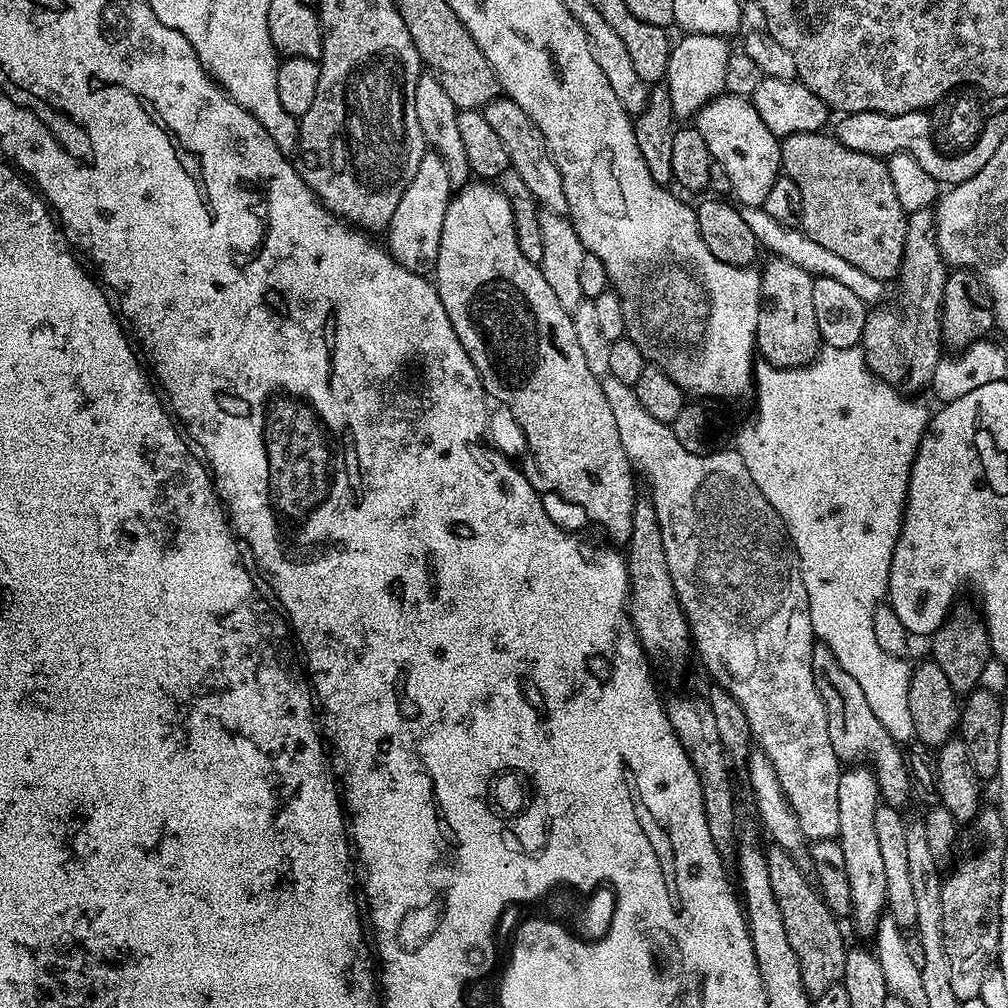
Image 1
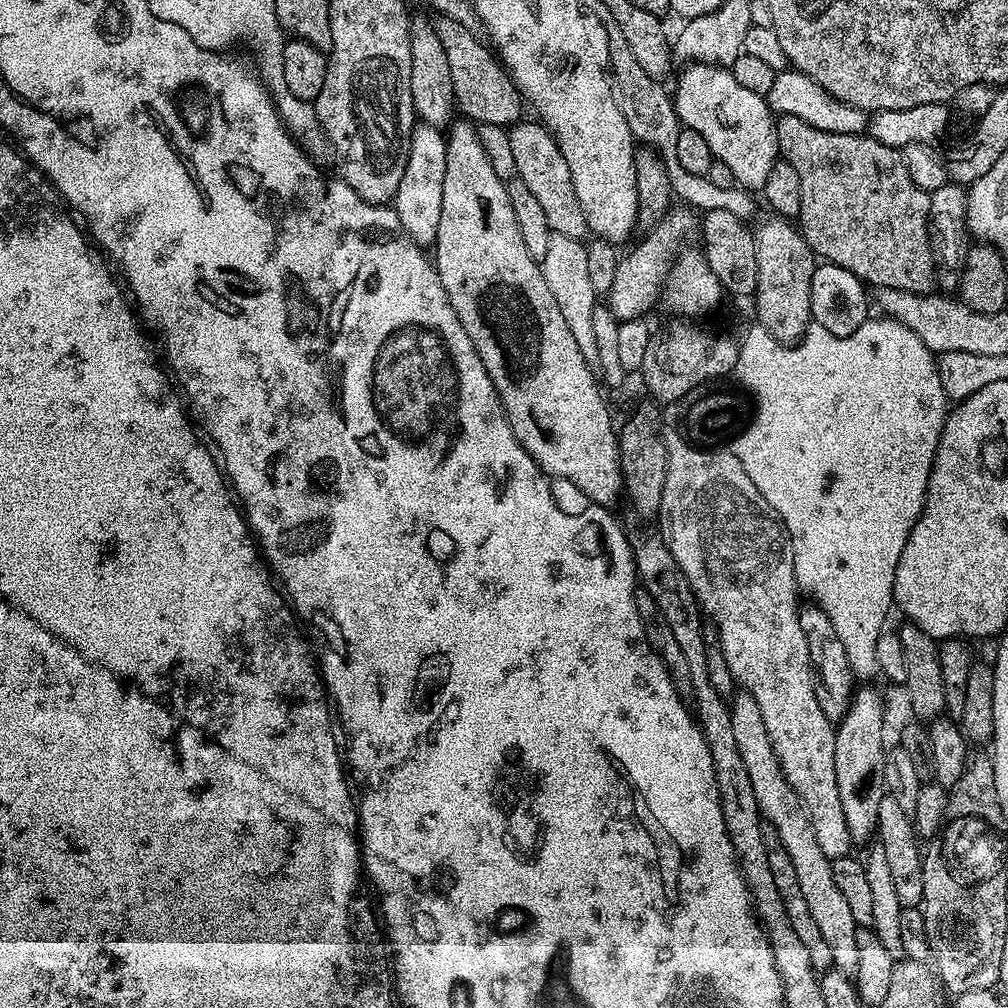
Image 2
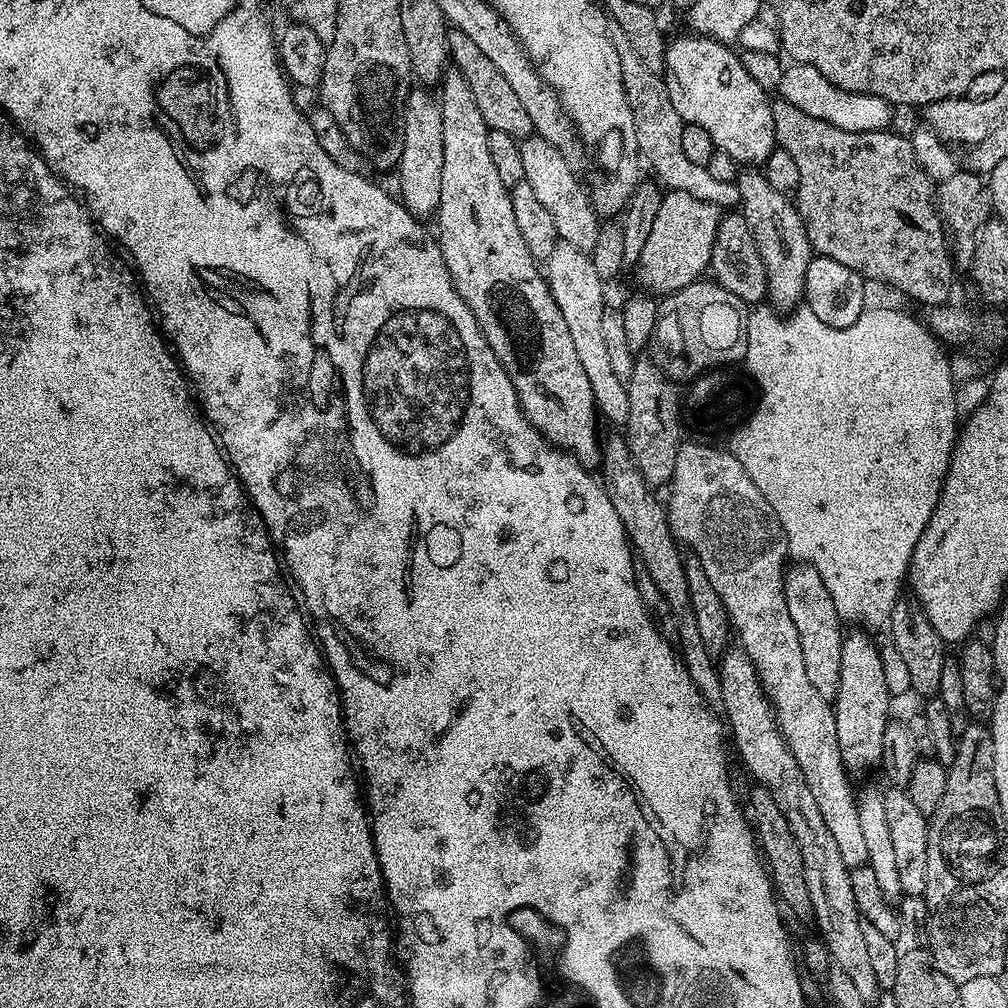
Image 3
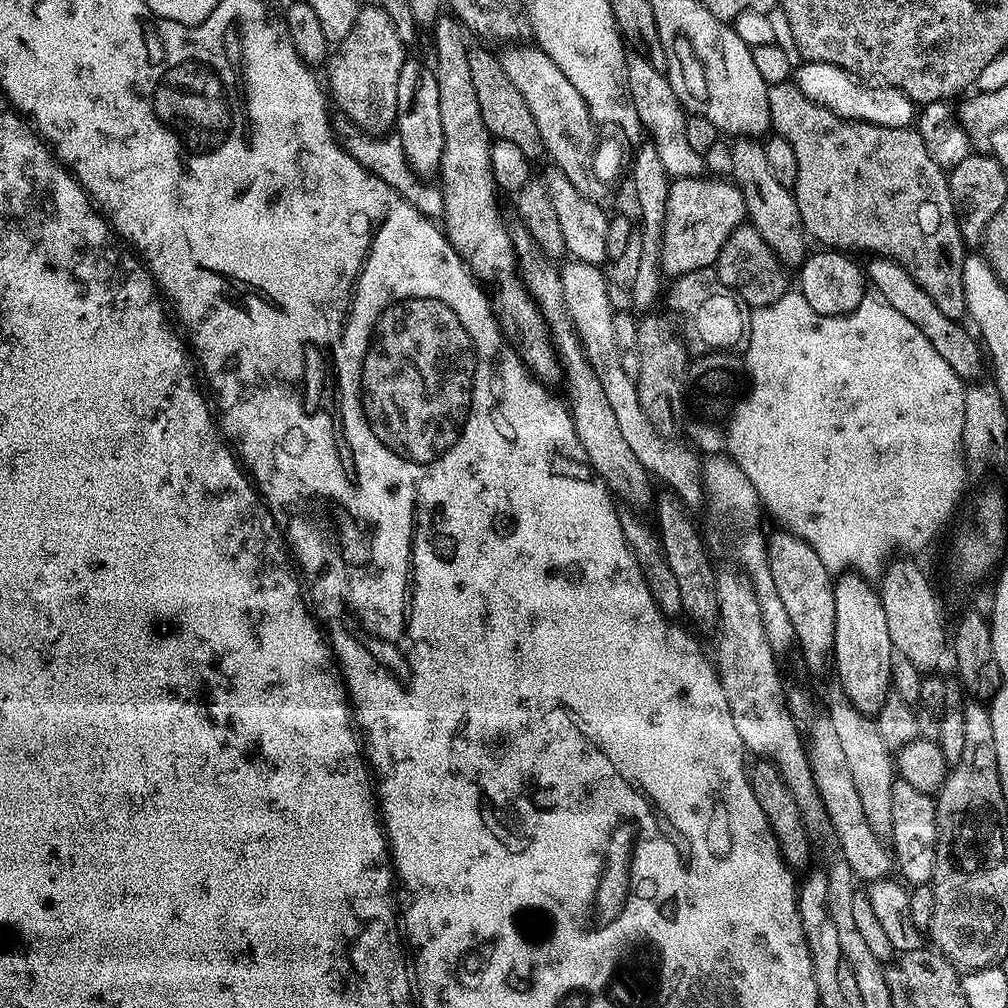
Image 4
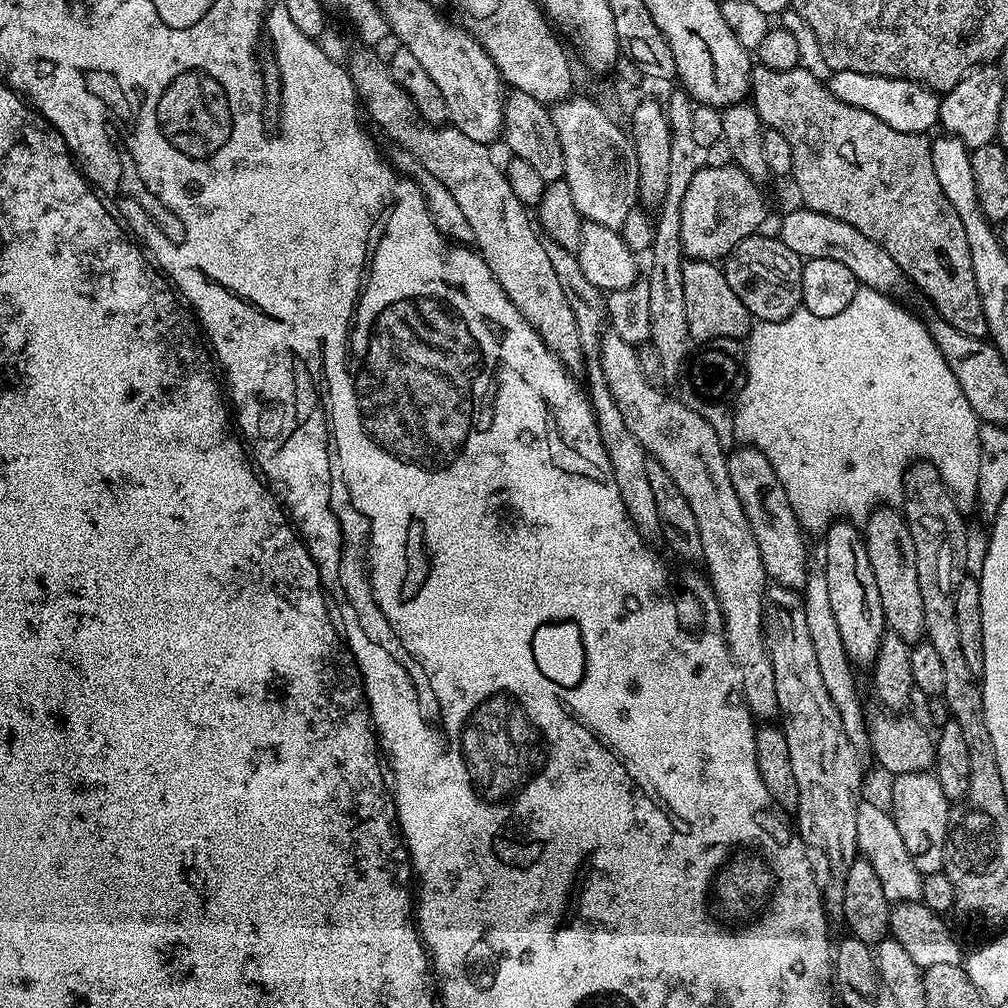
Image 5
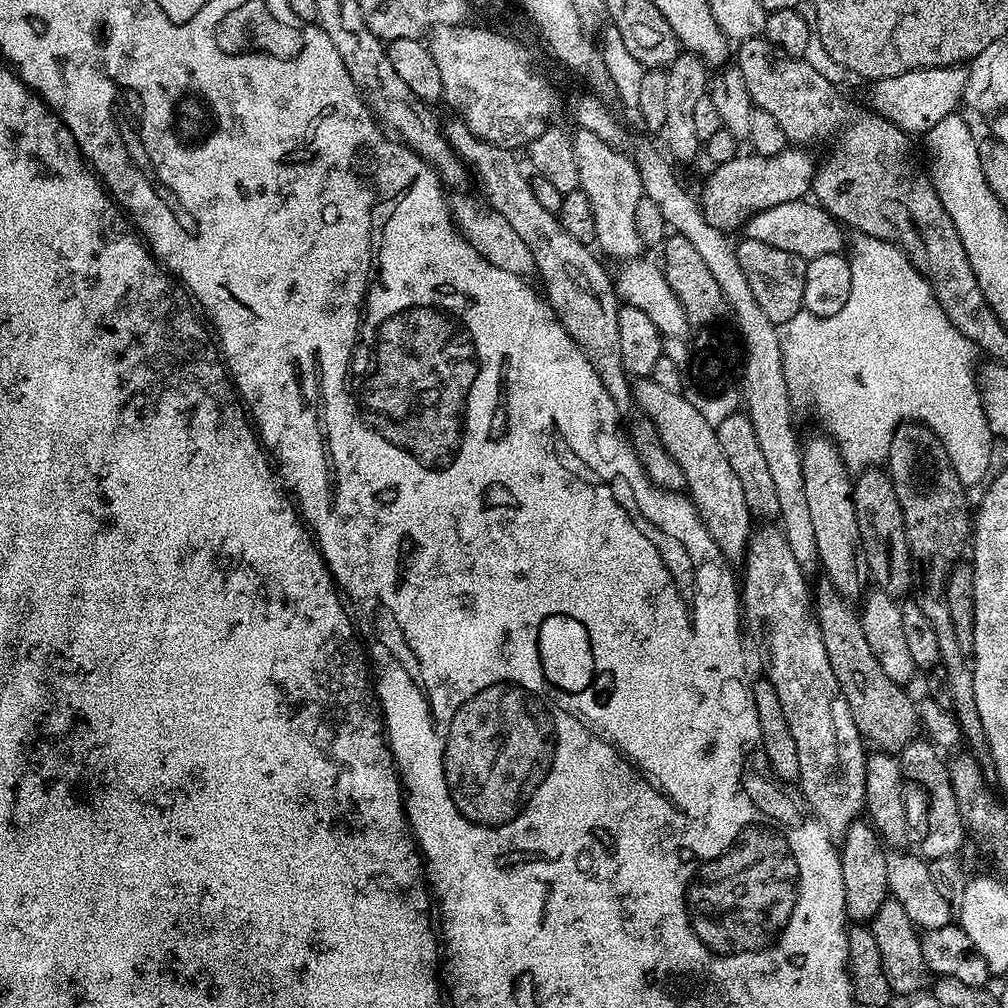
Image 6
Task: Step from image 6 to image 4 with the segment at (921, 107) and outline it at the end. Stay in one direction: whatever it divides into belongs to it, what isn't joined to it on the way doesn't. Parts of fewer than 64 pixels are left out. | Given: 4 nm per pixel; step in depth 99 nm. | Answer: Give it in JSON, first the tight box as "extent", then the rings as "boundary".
{"extent":[794,60,918,128],"boundary":[[[810,60],[797,63],[794,83],[806,98],[810,98],[810,102],[818,102],[818,106],[826,106],[826,110],[847,120],[877,124],[883,128],[907,128],[918,116],[917,105],[902,90],[863,83],[830,62]]]}

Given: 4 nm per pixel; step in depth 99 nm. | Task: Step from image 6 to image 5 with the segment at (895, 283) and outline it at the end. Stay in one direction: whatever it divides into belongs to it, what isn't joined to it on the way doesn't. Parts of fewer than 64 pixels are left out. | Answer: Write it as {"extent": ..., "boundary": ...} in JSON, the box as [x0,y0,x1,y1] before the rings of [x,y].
{"extent":[732,286,982,533],"boundary":[[[860,286],[856,289],[856,297],[854,298],[854,302],[850,302],[850,306],[846,306],[846,310],[842,310],[842,314],[834,314],[834,318],[818,318],[814,314],[810,314],[810,310],[806,310],[801,306],[796,309],[794,314],[790,314],[786,317],[786,319],[779,320],[779,322],[766,322],[765,320],[761,320],[753,323],[754,326],[752,328],[752,333],[750,333],[748,336],[748,364],[746,360],[746,379],[743,381],[740,391],[737,392],[734,397],[734,405],[736,404],[736,408],[734,407],[734,411],[732,412],[732,430],[735,439],[739,441],[741,445],[748,445],[750,447],[757,448],[758,451],[761,451],[762,454],[769,459],[771,466],[774,468],[774,473],[776,473],[778,476],[779,481],[782,482],[783,489],[786,490],[786,495],[789,498],[790,506],[793,507],[794,514],[800,520],[800,524],[805,533],[823,533],[825,529],[827,529],[828,525],[833,523],[833,521],[835,521],[837,518],[847,518],[852,522],[863,522],[868,519],[868,515],[875,508],[895,505],[897,501],[901,499],[904,490],[904,473],[911,467],[912,462],[924,462],[924,454],[920,454],[920,452],[918,452],[918,450],[922,450],[922,448],[914,448],[914,442],[918,442],[918,440],[928,440],[932,443],[933,448],[930,449],[930,451],[934,458],[928,459],[927,463],[934,465],[938,470],[938,474],[942,474],[942,482],[946,485],[946,487],[948,487],[948,491],[952,493],[952,497],[956,503],[956,509],[959,510],[959,512],[968,514],[971,513],[970,510],[973,511],[973,509],[977,507],[976,495],[978,494],[978,472],[979,466],[982,465],[982,450],[980,449],[979,442],[982,421],[980,417],[974,414],[973,409],[966,410],[966,408],[962,408],[962,414],[960,414],[960,412],[956,412],[956,416],[952,416],[952,418],[950,418],[950,422],[952,422],[954,426],[948,426],[948,424],[946,424],[946,426],[942,426],[942,424],[940,424],[940,426],[934,426],[932,430],[928,430],[926,438],[924,438],[924,434],[920,434],[920,430],[918,430],[918,428],[920,428],[920,424],[918,424],[918,420],[916,420],[916,418],[918,418],[920,410],[924,408],[924,394],[918,394],[918,392],[920,392],[920,390],[924,392],[924,336],[926,333],[928,333],[928,325],[923,319],[920,321],[914,313],[907,312],[902,305],[895,304],[895,302],[892,300],[895,299],[893,299],[893,297],[887,292],[879,292],[878,289]]]}

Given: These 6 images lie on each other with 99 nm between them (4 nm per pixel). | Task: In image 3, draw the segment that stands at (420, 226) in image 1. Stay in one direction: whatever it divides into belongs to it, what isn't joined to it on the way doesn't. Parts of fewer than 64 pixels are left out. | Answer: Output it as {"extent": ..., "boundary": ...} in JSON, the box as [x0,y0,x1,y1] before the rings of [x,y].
{"extent":[398,86,442,218],"boundary":[[[416,86],[404,99],[404,133],[402,158],[398,165],[399,199],[417,218],[425,218],[437,211],[442,198],[442,114],[435,95],[427,87]]]}

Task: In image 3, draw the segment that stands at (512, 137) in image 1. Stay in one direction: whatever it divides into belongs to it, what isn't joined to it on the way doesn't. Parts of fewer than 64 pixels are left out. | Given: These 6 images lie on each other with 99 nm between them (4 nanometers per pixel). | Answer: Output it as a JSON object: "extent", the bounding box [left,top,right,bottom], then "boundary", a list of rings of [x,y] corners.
{"extent":[519,134,602,253],"boundary":[[[535,134],[525,136],[519,141],[519,145],[525,171],[523,180],[530,182],[538,202],[542,202],[550,218],[554,218],[554,226],[561,241],[578,250],[591,253],[594,242],[598,239],[602,220],[592,207],[591,195],[586,188],[584,192],[583,186],[576,181],[577,169],[572,168],[570,162],[566,162],[566,158],[562,158],[562,154],[558,154],[558,150],[554,150],[554,146],[546,142],[546,138]]]}

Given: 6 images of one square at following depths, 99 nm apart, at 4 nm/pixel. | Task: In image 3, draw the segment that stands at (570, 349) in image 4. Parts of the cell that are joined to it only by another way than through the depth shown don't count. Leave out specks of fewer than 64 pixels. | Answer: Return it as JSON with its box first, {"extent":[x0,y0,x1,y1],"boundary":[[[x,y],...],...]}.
{"extent":[598,435,722,710],"boundary":[[[623,435],[612,436],[605,444],[603,441],[602,451],[598,456],[598,468],[604,471],[603,486],[608,491],[610,502],[614,502],[614,510],[618,510],[618,518],[622,522],[624,532],[628,535],[628,542],[632,545],[639,563],[644,564],[646,570],[650,570],[650,578],[654,578],[654,584],[658,586],[658,590],[662,590],[662,594],[670,602],[673,613],[684,612],[684,620],[682,616],[676,622],[678,648],[682,653],[684,665],[708,707],[713,710],[719,709],[722,705],[720,669],[714,657],[706,654],[706,645],[698,634],[698,622],[694,622],[694,614],[689,610],[690,590],[686,586],[684,570],[686,562],[684,558],[680,558],[682,550],[668,525],[665,505],[661,501],[660,504],[656,501],[657,493],[644,481]]]}

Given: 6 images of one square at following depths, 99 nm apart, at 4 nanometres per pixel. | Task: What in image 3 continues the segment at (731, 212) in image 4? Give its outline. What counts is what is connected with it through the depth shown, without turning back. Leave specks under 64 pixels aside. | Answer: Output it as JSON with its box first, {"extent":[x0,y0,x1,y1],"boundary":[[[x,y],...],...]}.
{"extent":[634,191,722,298],"boundary":[[[665,191],[654,226],[646,237],[646,246],[642,246],[642,254],[634,265],[636,276],[644,287],[641,289],[661,298],[671,296],[701,279],[712,263],[714,238],[718,234],[721,215],[722,209],[717,204],[702,202],[702,198],[694,198],[691,194]]]}

